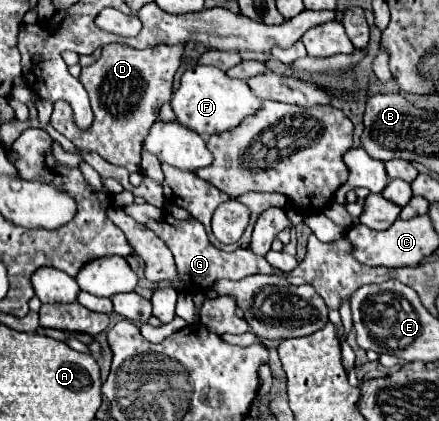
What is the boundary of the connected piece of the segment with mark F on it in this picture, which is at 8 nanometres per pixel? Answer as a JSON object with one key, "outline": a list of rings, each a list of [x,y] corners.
{"outline":[[[197,65],[183,73],[181,87],[173,93],[171,107],[179,123],[193,129],[201,137],[211,137],[235,129],[247,115],[255,113],[261,107],[261,101],[253,95],[245,81],[231,79],[221,69]]]}

